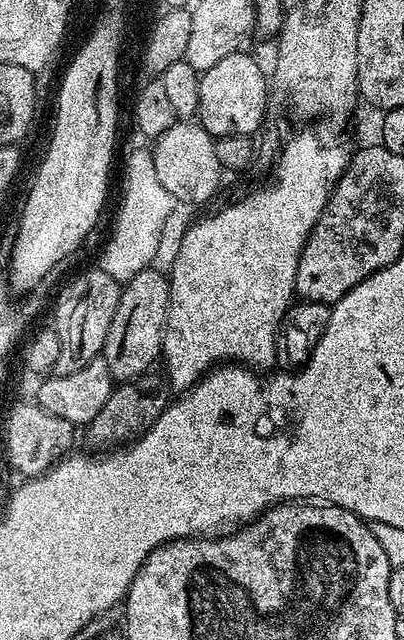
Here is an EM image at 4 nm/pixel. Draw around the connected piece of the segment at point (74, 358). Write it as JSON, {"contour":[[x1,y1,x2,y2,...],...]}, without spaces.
{"contour":[[97,269,86,271,65,284,66,292,53,304,54,320,52,326,62,339,60,341,60,357,56,357,53,374,68,377,68,373,76,373,76,369,84,369,88,361,99,358,102,347,106,344,108,329,112,325,112,317,116,317,116,305,122,296,122,287,108,273]]}

